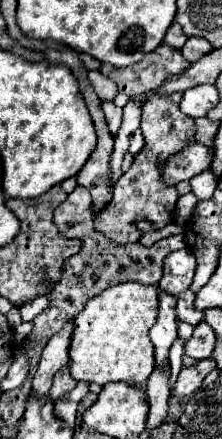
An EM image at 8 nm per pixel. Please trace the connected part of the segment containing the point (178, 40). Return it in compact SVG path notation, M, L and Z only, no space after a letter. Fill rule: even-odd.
M175 22L169 26L167 34L165 34L165 40L163 40L167 46L175 48L175 50L181 50L181 46L185 44L185 34L181 30L181 26L175 26Z

